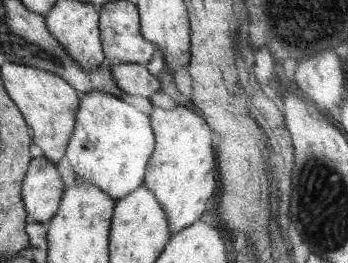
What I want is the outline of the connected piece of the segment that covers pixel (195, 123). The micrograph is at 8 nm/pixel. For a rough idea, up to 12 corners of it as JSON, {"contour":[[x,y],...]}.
{"contour":[[189,104],[150,115],[144,185],[173,234],[219,194],[210,127]]}

